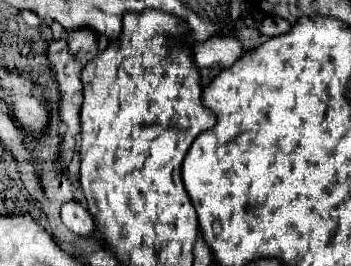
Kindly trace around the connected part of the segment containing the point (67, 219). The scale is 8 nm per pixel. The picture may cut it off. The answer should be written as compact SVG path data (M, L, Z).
M64 203L62 205L62 223L76 235L80 237L92 237L94 233L94 219L88 213L88 209L84 209L80 203Z

